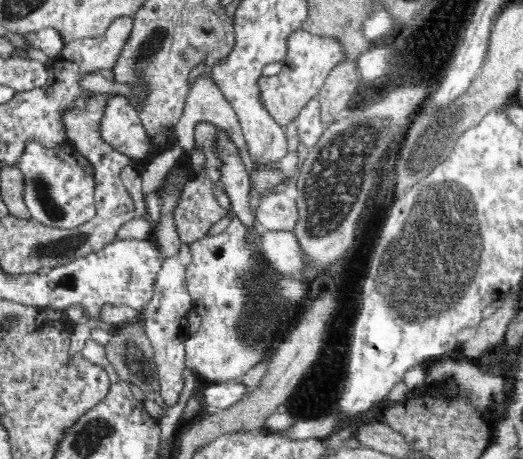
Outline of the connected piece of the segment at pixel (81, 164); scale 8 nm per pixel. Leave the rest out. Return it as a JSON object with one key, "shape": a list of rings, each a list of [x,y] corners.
{"shape":[[[27,141],[27,150],[16,168],[24,178],[24,201],[32,219],[49,227],[75,229],[96,213],[95,170],[72,144],[48,149],[39,141]]]}

